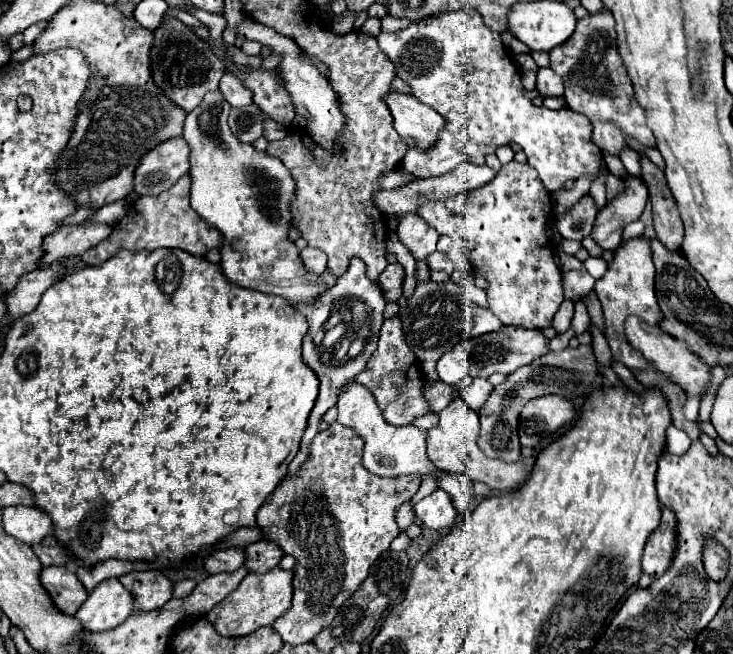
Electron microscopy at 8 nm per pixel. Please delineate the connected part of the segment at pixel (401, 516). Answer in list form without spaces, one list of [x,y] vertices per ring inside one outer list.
[[[406,501],[406,503],[398,509],[396,521],[398,521],[398,527],[400,527],[402,531],[406,531],[406,529],[414,523],[414,509],[412,509],[412,503],[410,503],[410,501]]]

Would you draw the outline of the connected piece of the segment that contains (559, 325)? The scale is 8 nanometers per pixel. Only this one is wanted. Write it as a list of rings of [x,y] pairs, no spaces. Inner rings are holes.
[[[564,300],[556,312],[552,325],[558,334],[566,332],[570,326],[574,315],[574,303],[570,300]]]

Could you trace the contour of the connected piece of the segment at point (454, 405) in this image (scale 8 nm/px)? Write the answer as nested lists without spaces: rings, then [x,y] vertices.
[[[456,397],[444,411],[438,413],[440,423],[438,427],[428,431],[428,457],[436,465],[438,471],[444,473],[464,473],[472,481],[486,483],[494,491],[512,491],[520,487],[528,475],[526,467],[518,463],[502,463],[500,459],[488,459],[480,447],[476,445],[480,423],[478,423],[478,413],[468,409],[466,403]]]

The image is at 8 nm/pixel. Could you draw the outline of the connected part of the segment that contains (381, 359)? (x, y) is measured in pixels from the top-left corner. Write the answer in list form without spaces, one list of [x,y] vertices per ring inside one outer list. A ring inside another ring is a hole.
[[[398,317],[384,321],[379,333],[378,349],[368,359],[366,369],[356,375],[356,381],[372,391],[384,419],[396,427],[412,425],[416,417],[422,417],[430,411],[430,403],[424,397],[424,375],[416,363],[416,357],[404,343]]]

